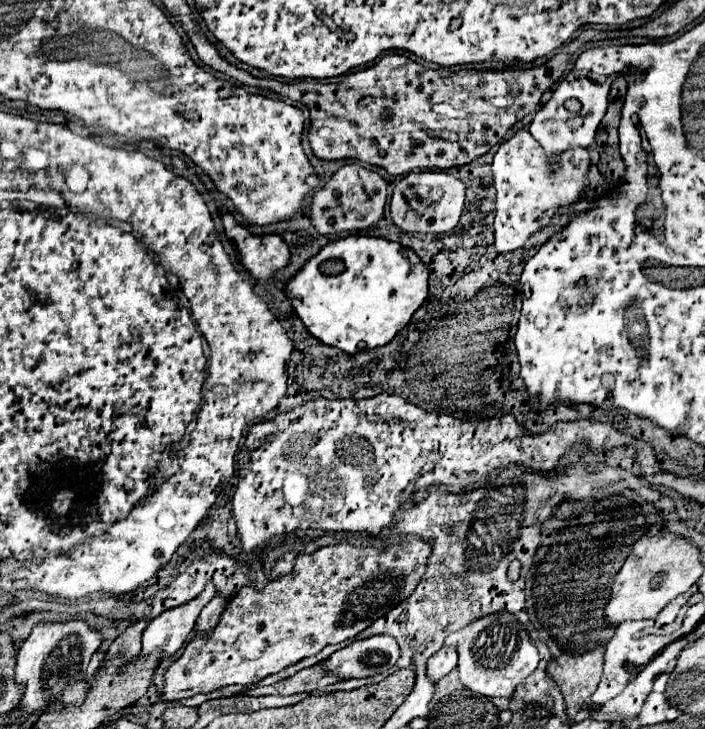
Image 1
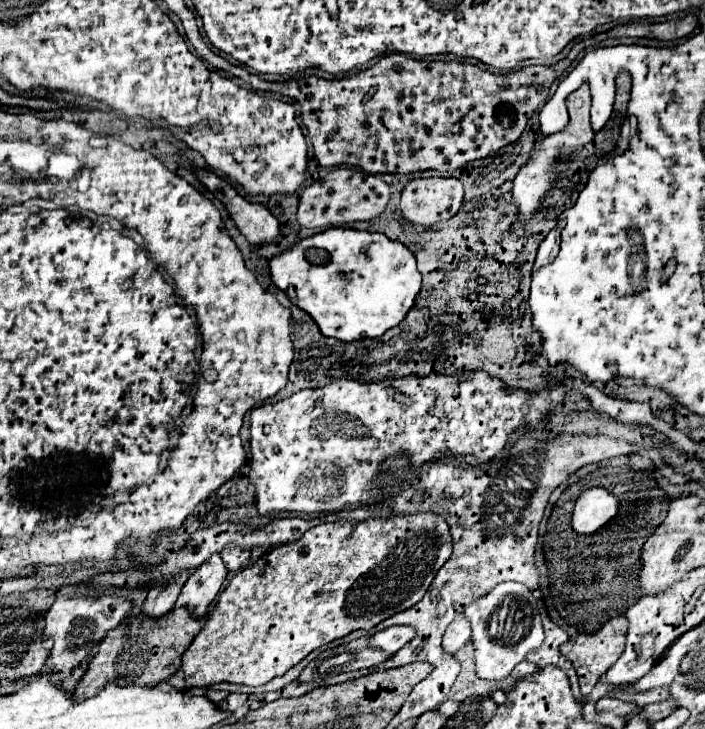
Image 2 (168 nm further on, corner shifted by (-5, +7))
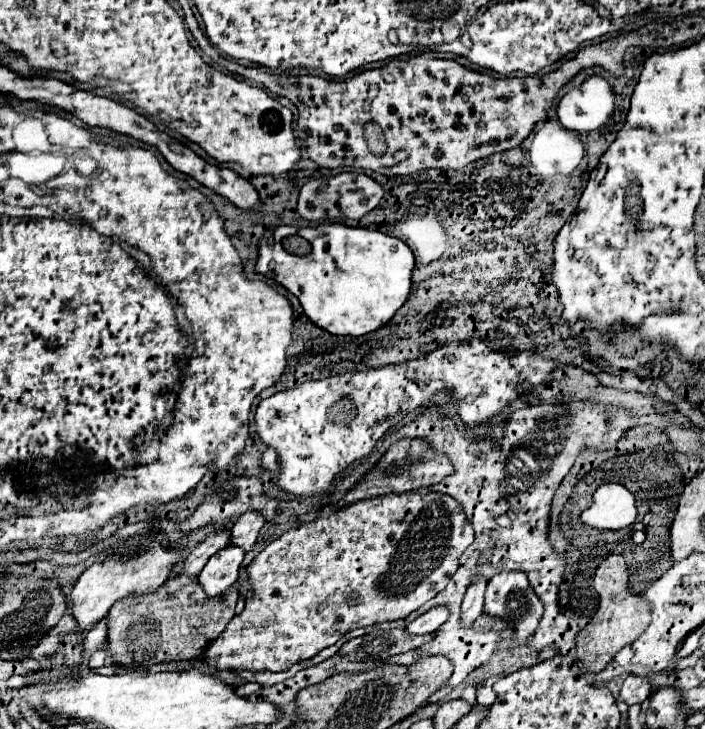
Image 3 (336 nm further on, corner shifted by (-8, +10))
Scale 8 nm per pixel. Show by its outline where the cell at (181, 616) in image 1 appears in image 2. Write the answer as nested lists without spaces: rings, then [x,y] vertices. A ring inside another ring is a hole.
[[[214,553],[204,565],[200,565],[200,569],[196,569],[188,583],[184,585],[176,607],[186,605],[194,615],[204,615],[210,607],[210,603],[216,599],[216,595],[220,593],[220,587],[224,583],[228,575],[226,565],[222,563],[220,555]]]

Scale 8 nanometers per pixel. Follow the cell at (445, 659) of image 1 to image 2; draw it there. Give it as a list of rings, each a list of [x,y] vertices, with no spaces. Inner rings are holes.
[[[458,615],[446,629],[444,633],[444,641],[442,641],[442,647],[446,653],[456,653],[460,647],[466,645],[466,641],[470,639],[470,625],[468,625],[468,619],[464,615]]]

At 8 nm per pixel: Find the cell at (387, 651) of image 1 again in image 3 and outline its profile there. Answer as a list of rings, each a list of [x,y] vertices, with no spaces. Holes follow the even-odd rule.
[[[435,606],[431,610],[427,610],[425,614],[421,614],[417,620],[413,620],[405,632],[407,634],[431,634],[435,632],[445,620],[447,620],[447,608],[445,606]]]

